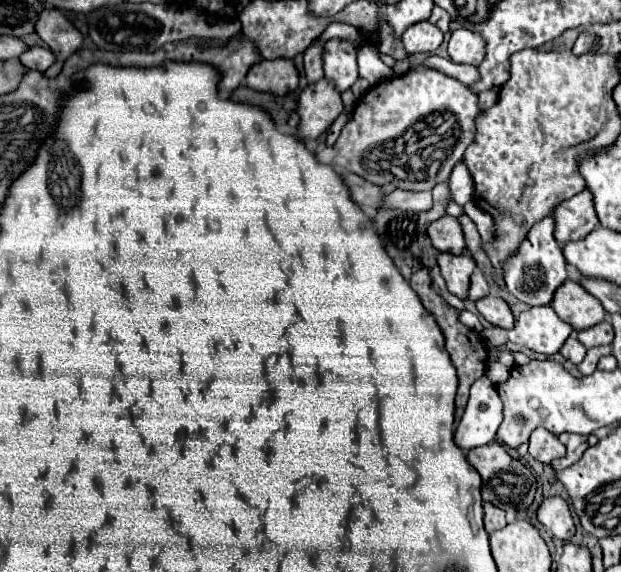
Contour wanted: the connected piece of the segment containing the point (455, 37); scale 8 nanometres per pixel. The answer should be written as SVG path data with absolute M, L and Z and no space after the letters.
M458 29L452 33L448 43L448 55L454 63L466 63L466 65L480 65L482 57L486 55L486 45L482 41L482 35L470 31L470 29Z

